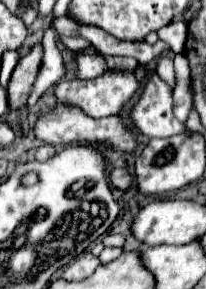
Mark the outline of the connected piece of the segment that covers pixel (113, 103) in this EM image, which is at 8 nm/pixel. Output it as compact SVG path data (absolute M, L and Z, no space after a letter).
M108 71L88 81L62 81L56 85L54 95L56 101L76 105L90 117L110 117L128 105L138 87L140 83L132 73Z

